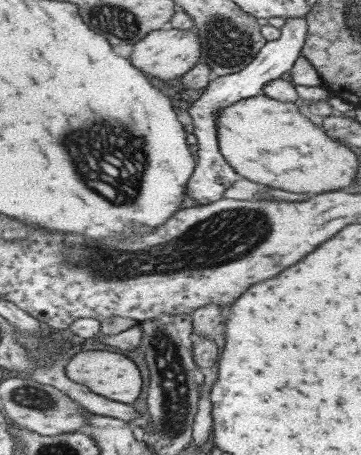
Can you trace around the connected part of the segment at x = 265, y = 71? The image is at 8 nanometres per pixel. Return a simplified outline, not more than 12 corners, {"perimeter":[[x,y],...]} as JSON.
{"perimeter":[[308,18],[286,20],[239,73],[214,77],[189,108],[199,161],[187,185],[198,205],[240,177],[219,147],[219,113],[295,68]]}

